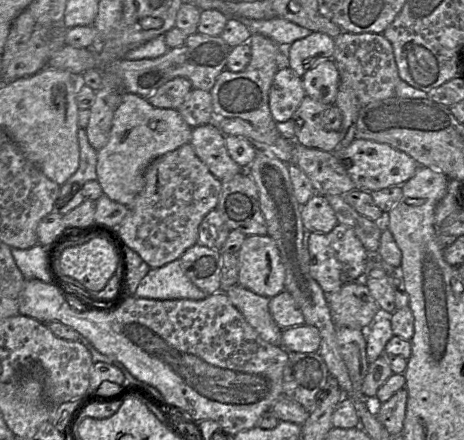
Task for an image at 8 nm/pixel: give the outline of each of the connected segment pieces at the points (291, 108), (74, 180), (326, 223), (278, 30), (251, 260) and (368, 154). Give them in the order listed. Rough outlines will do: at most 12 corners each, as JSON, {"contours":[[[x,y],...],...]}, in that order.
{"contours":[[[286,65],[275,73],[269,109],[276,123],[291,119],[306,96]],[[85,129],[77,139],[79,166],[61,185],[59,197],[68,196],[71,184],[97,179],[97,151]],[[318,193],[302,205],[311,233],[328,233],[338,224],[326,197]],[[284,18],[239,19],[282,48],[311,31]],[[246,236],[238,284],[271,298],[284,290],[274,240]],[[355,139],[339,155],[356,189],[402,185],[419,164],[387,144]]]}

